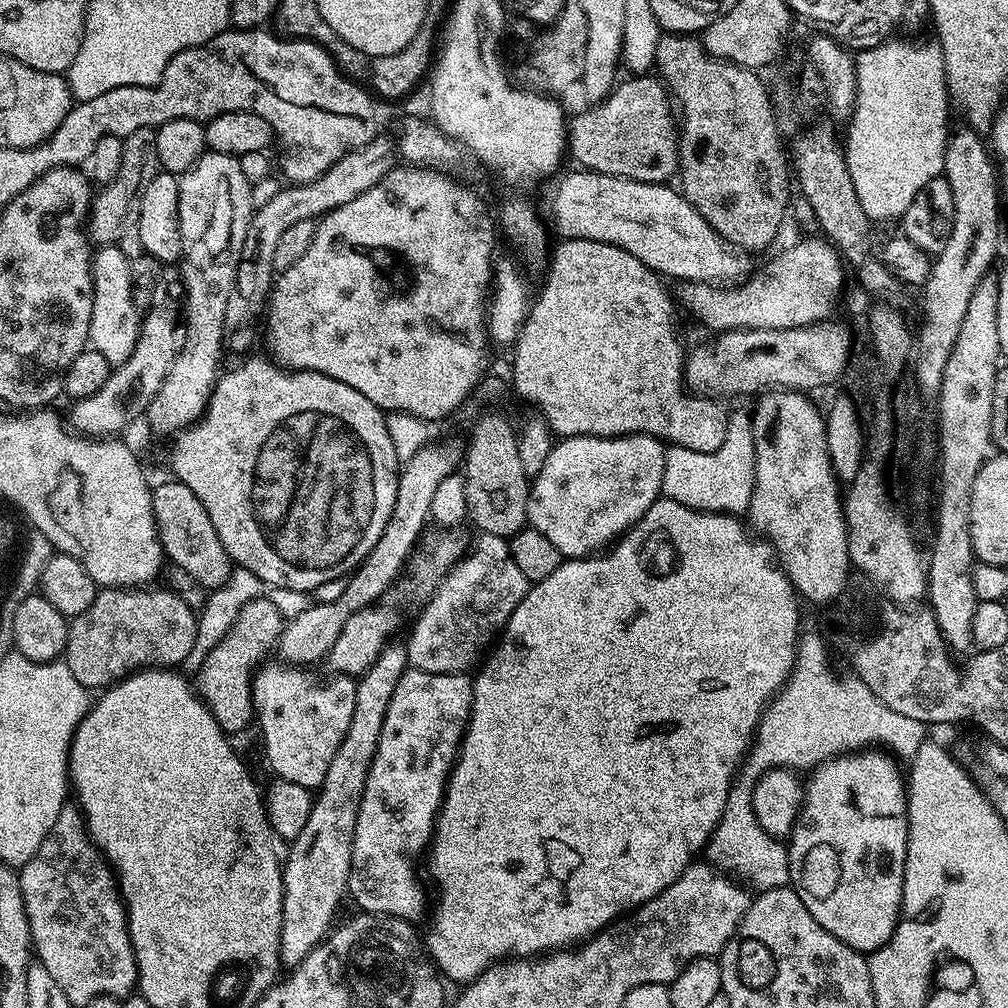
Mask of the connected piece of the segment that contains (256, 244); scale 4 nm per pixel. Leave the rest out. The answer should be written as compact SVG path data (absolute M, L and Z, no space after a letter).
M378 134L366 146L346 153L341 160L334 162L334 166L330 166L330 170L326 170L326 174L314 178L314 182L282 186L270 203L253 211L246 238L242 242L238 270L234 274L234 290L230 290L230 299L226 302L224 330L226 344L231 351L233 348L239 354L244 354L251 349L248 347L252 344L252 327L259 316L261 319L265 315L272 295L272 285L278 275L274 270L274 250L282 239L283 232L294 226L294 222L315 221L327 216L338 206L346 206L346 202L354 202L358 194L374 187L397 164L397 145L393 141L391 144L384 134Z

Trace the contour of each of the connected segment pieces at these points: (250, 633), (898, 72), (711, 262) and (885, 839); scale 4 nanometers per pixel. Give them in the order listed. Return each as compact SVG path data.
M267 596L252 599L240 610L237 620L231 630L225 634L223 639L216 644L215 648L208 654L204 665L197 672L194 684L201 700L207 705L211 713L214 714L215 720L226 734L242 731L254 718L252 706L252 677L256 669L262 664L271 652L277 647L280 636L285 626L285 619L276 606L272 604Z
M893 38L884 41L883 44L873 48L865 48L855 53L856 61L856 102L852 105L852 114L847 121L848 137L843 138L842 148L844 161L850 170L850 178L854 182L854 194L858 194L858 202L862 210L868 216L869 221L876 220L894 220L899 221L904 211L910 206L915 196L932 179L939 177L944 171L944 151L948 145L950 127L948 128L948 108L950 109L950 97L948 95L948 80L944 74L944 55L940 49L939 43L935 39L928 40L925 44L915 44L912 40L900 40Z
M575 171L566 173L548 196L548 212L552 215L552 224L560 238L618 246L626 250L626 254L638 258L638 262L645 264L651 272L659 272L664 278L674 276L682 282L736 286L753 271L754 265L748 261L751 260L749 253L741 252L734 245L726 243L675 187L667 183L627 180L605 172Z
M861 750L821 761L811 769L809 776L812 777L803 785L804 799L796 814L796 824L786 840L790 862L790 887L798 894L798 898L802 898L802 906L810 910L818 926L834 934L834 938L838 938L856 952L865 954L878 951L896 933L896 923L900 921L900 908L904 905L904 867L908 845L908 793L905 777L896 769L895 763L897 764L897 761L884 750Z

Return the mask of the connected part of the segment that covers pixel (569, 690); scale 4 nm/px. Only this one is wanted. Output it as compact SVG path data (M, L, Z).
M667 498L655 500L650 510L642 514L639 522L629 528L607 550L583 558L565 559L558 566L558 570L550 574L550 578L537 580L529 587L528 593L522 598L522 602L518 602L514 614L508 619L508 624L499 637L498 643L483 661L484 669L474 676L472 712L468 715L468 727L460 745L458 759L452 766L452 775L448 778L444 803L440 806L440 815L436 817L436 831L430 845L432 876L436 879L437 890L440 891L440 901L436 904L436 913L432 916L432 929L429 930L428 936L426 932L426 947L437 969L449 981L450 979L457 980L460 986L467 986L481 976L486 969L491 968L494 962L504 962L509 958L536 958L553 950L568 950L579 945L589 936L605 931L609 924L621 919L625 914L640 908L647 900L653 900L658 894L662 894L666 886L675 882L693 864L699 857L696 855L699 852L701 855L705 851L712 832L718 826L726 810L726 798L737 779L742 761L748 755L748 749L752 747L756 728L760 725L764 710L771 704L773 696L788 681L788 675L792 673L792 667L796 661L796 650L802 635L800 608L796 605L796 600L798 601L798 593L792 587L783 568L780 567L772 545L753 535L740 516L730 516L722 512L699 512L682 506L682 502L674 502Z

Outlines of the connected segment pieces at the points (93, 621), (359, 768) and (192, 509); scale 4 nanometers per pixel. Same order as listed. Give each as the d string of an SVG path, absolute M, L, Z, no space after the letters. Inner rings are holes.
M164 586L156 587L100 588L94 602L90 602L90 606L82 614L71 617L63 659L83 688L103 690L115 684L117 680L123 680L133 672L145 668L175 669L193 649L197 613L183 602L178 593L169 591Z
M389 642L374 658L374 662L363 676L356 680L354 694L354 714L350 718L350 730L346 730L346 738L342 738L342 746L338 746L338 754L330 761L330 770L326 770L326 778L315 793L310 810L310 818L306 818L306 826L298 838L288 845L288 860L283 861L284 873L284 909L282 910L282 934L280 935L280 962L289 969L297 968L304 961L306 954L320 944L333 927L332 919L340 908L340 899L345 899L348 890L348 875L352 865L352 839L354 826L358 822L358 810L362 802L362 794L366 786L366 778L370 766L374 762L374 754L378 750L378 742L382 734L382 726L386 718L386 706L390 706L390 698L394 698L394 689L398 686L398 678L407 672L408 650L403 643Z
M168 478L165 484L152 488L152 509L165 557L182 566L207 590L222 587L230 578L234 565L226 554L226 546L222 546L222 538L218 538L218 530L214 530L214 522L210 522L210 514L206 514L206 506L198 502L194 490L175 478Z

